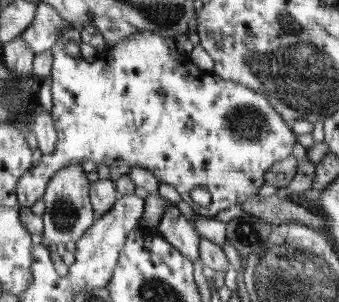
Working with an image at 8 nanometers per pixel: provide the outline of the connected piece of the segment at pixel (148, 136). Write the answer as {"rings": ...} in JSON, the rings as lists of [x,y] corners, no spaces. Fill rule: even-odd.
{"rings":[[[80,29],[66,30],[63,34],[60,33],[60,39],[56,42],[56,45],[51,49],[53,53],[52,63],[52,83],[51,93],[53,95],[53,109],[52,119],[54,122],[54,128],[57,133],[57,142],[55,142],[55,150],[51,154],[43,154],[39,159],[37,165],[33,166],[33,169],[29,169],[24,173],[24,176],[17,181],[17,197],[20,198],[20,205],[29,207],[44,196],[47,189],[47,183],[51,179],[51,176],[55,172],[59,172],[61,168],[69,164],[71,160],[86,160],[91,159],[95,163],[107,163],[108,165],[115,159],[124,159],[129,163],[130,167],[139,166],[143,169],[149,170],[159,181],[163,181],[170,186],[173,186],[177,193],[179,193],[183,201],[187,201],[192,209],[198,215],[214,216],[220,211],[229,209],[232,205],[242,205],[253,195],[257,194],[261,186],[264,184],[263,176],[267,169],[271,167],[275,162],[281,161],[286,157],[289,157],[293,153],[293,147],[299,146],[297,141],[297,134],[291,129],[291,125],[284,121],[282,115],[278,113],[267,98],[263,94],[257,93],[257,90],[249,89],[249,86],[241,84],[241,82],[229,81],[222,78],[219,75],[211,75],[211,72],[205,73],[201,71],[197,65],[193,65],[189,61],[189,57],[185,53],[179,53],[177,47],[175,47],[175,41],[169,39],[169,37],[162,36],[161,34],[155,34],[151,31],[137,31],[132,35],[129,35],[125,39],[121,39],[113,48],[105,50],[101,56],[95,59],[93,62],[84,60],[81,55],[69,55],[65,48],[70,42],[80,44]],[[195,187],[206,188],[211,195],[211,202],[208,206],[201,206],[193,202],[191,198],[191,189]]]}

